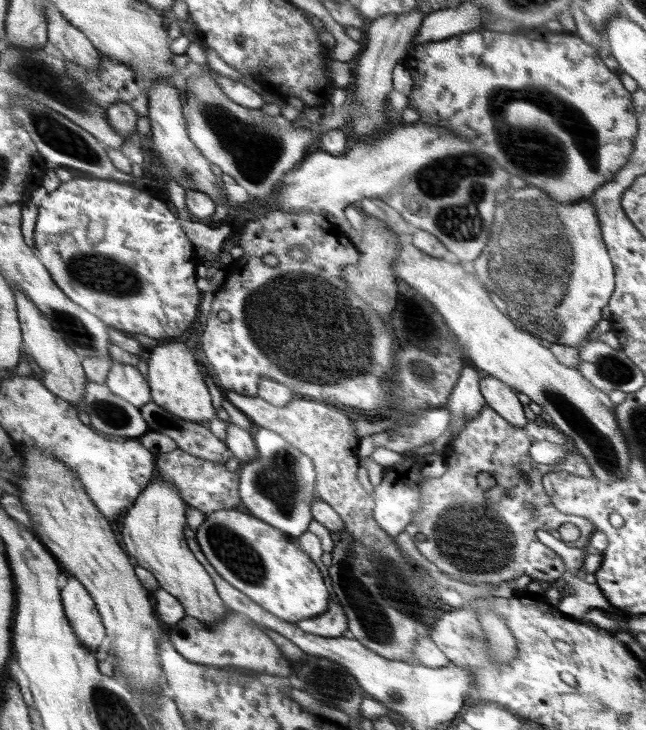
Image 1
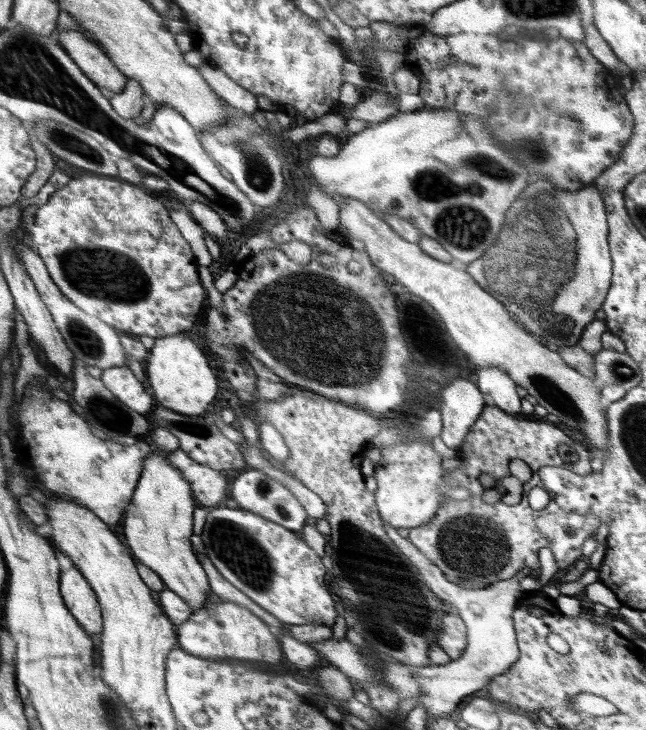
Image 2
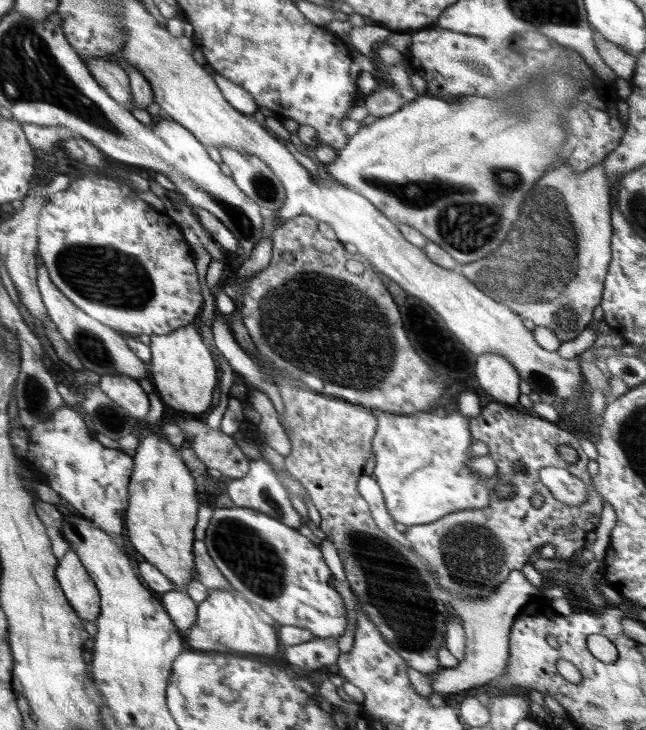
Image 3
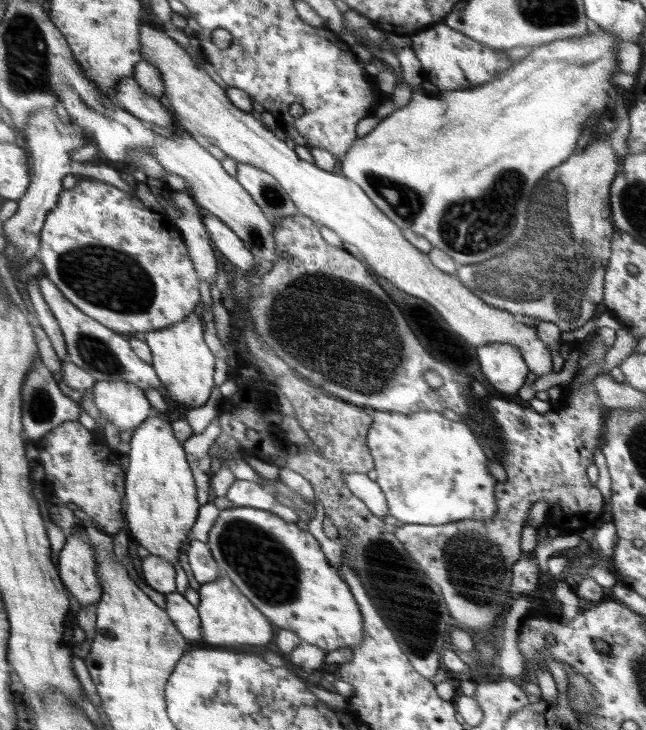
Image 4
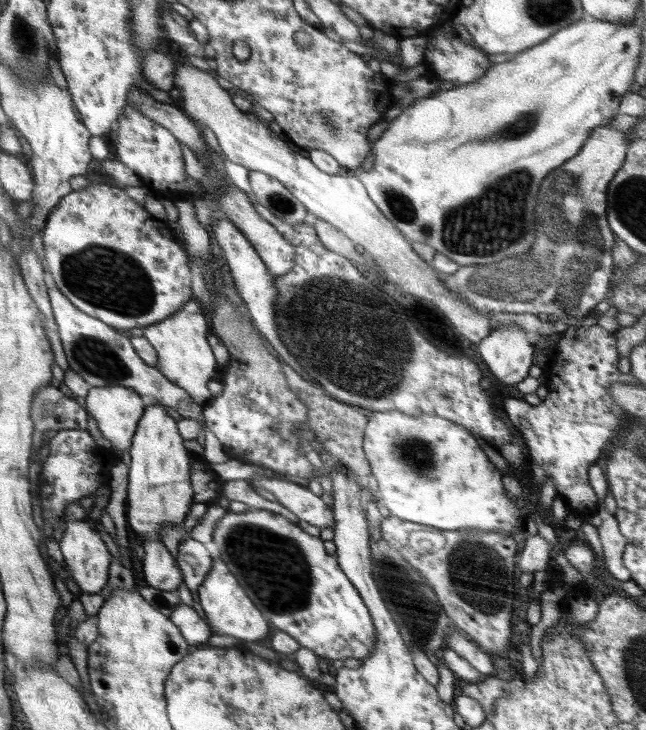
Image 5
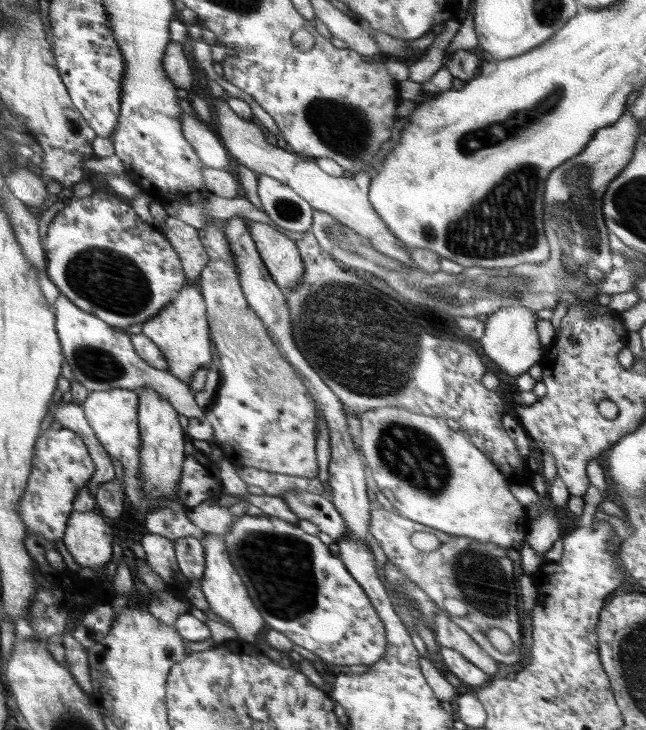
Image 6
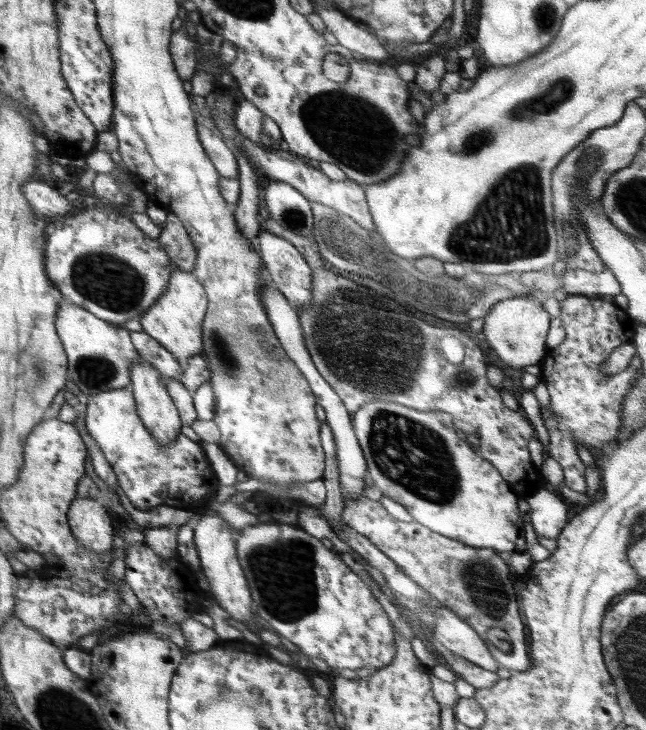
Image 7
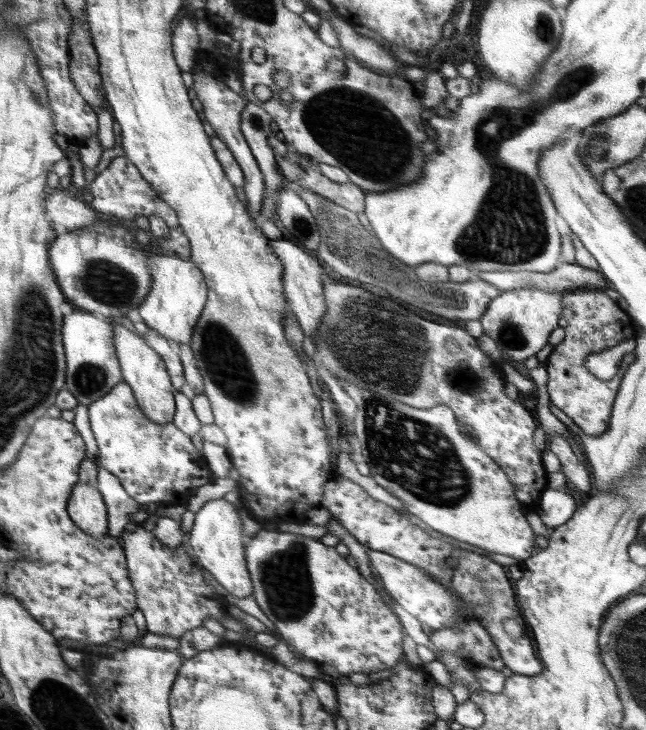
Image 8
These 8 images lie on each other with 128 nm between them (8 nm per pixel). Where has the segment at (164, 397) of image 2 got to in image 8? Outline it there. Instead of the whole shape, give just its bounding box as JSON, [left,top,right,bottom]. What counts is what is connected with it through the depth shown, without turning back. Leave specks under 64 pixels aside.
[138,215,208,346]

